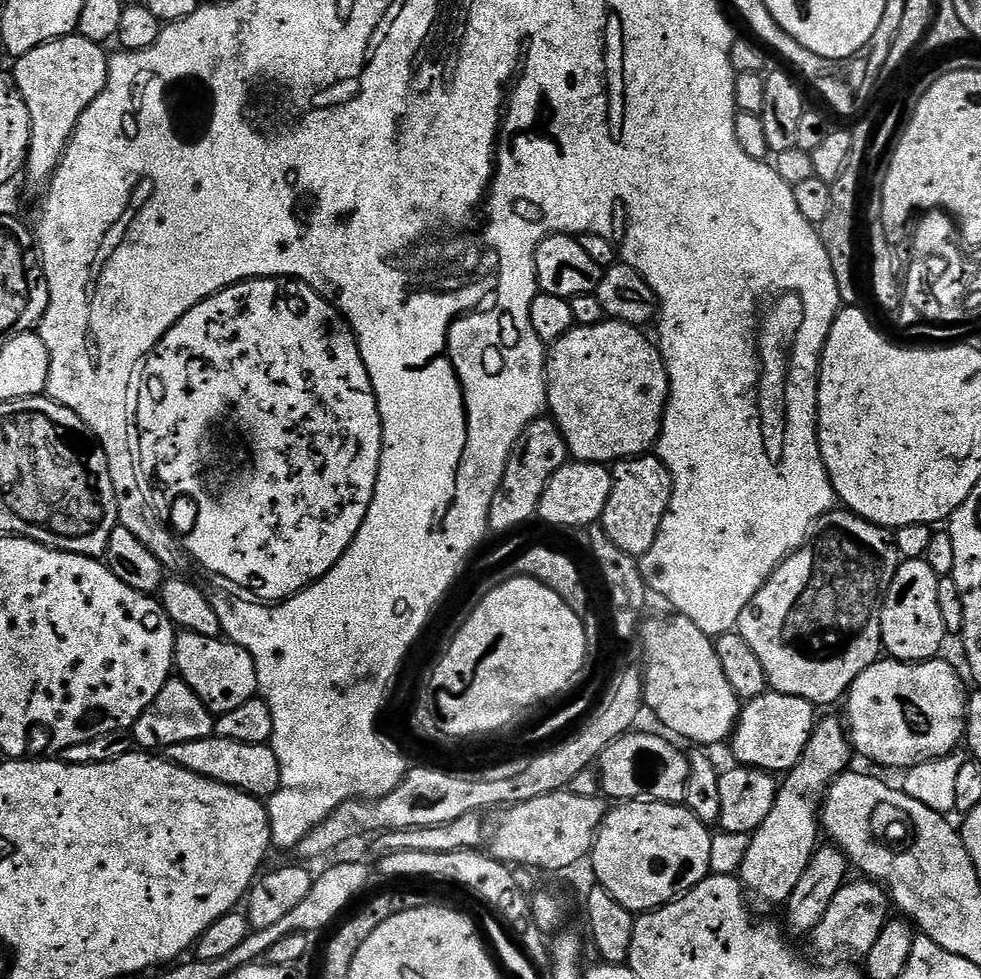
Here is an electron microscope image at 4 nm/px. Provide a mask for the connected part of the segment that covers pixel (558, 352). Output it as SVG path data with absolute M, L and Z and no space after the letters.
M605 318L601 324L594 326L574 326L546 352L546 379L548 381L548 407L551 419L555 420L560 428L564 441L568 444L571 459L585 464L611 465L617 460L626 460L633 456L643 456L655 449L657 440L660 439L660 427L664 421L664 411L668 405L668 371L664 365L664 359L659 347L652 344L643 336L641 329L635 324L624 324L620 320Z

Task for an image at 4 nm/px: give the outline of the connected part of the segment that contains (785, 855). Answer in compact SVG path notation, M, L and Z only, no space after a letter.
M832 716L825 720L823 717L812 731L802 758L783 777L776 793L774 810L770 810L770 814L766 814L766 822L751 833L752 841L738 873L751 899L753 896L760 904L787 905L790 894L794 894L794 886L798 886L818 847L816 835L822 832L818 819L822 812L822 797L836 779L849 771L851 764L848 763L852 756L854 749L847 727Z

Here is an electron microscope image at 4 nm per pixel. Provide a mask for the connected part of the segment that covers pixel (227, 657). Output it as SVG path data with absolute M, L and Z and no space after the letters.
M181 631L176 637L176 659L174 661L175 671L178 673L179 679L186 682L186 686L190 686L190 690L194 690L194 694L198 694L198 698L202 698L202 702L208 711L213 714L219 714L222 712L229 712L236 709L238 706L242 706L242 702L250 702L257 699L258 696L258 670L256 669L256 657L251 656L247 648L243 648L239 642L233 642L227 638L216 637L204 637L202 634L194 634L193 632Z

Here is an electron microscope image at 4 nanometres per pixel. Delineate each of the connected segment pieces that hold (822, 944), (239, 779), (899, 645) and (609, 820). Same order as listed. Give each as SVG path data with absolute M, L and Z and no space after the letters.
M867 878L849 879L830 902L830 910L826 910L826 918L817 926L814 933L816 944L824 952L832 952L835 948L849 948L857 952L860 958L867 957L870 946L878 942L878 934L882 934L885 924L890 919L890 897L882 884Z
M213 734L194 742L178 742L178 746L163 749L162 756L170 763L182 766L202 778L222 782L231 788L249 792L251 796L271 798L280 788L278 758L268 744L230 742L230 738Z
M927 559L906 560L896 569L880 611L880 642L883 651L891 659L918 664L922 660L934 660L941 655L940 647L944 644L946 633L942 610L938 607L940 582L941 577L934 574Z
M642 800L631 802L620 802L616 808L605 815L600 823L600 831L596 834L596 842L592 846L590 861L592 868L596 871L599 887L604 888L626 910L634 914L643 914L660 908L664 904L670 904L677 896L698 886L712 872L710 866L710 842L713 833L709 825L698 822L692 811L678 804L654 804Z

